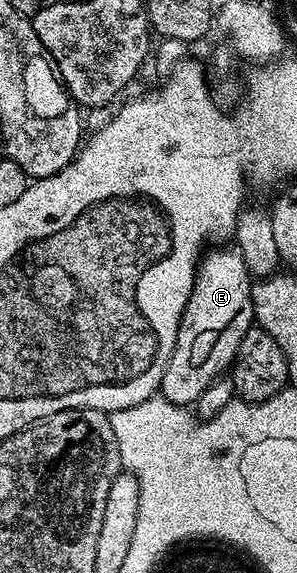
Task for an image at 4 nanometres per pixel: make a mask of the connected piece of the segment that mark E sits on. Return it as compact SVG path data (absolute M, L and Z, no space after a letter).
M209 252L198 265L195 288L179 323L175 349L169 366L165 366L161 385L162 396L180 406L194 405L202 392L234 365L241 338L245 338L255 319L251 297L253 277L247 271L243 253Z

